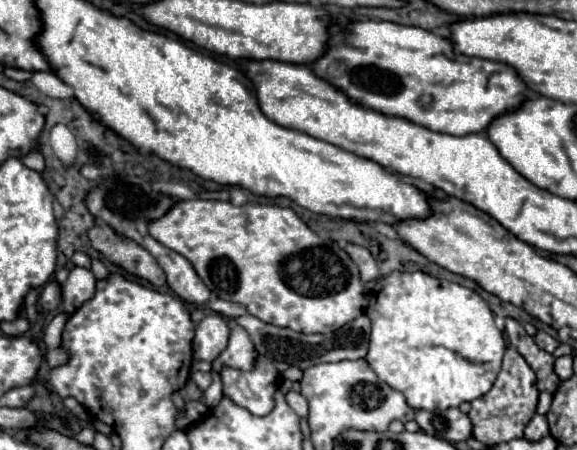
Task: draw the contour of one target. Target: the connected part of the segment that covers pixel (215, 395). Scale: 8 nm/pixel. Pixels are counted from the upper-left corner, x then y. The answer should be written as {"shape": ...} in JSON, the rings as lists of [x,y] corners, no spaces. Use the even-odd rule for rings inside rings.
{"shape":[[[211,371],[211,377],[213,377],[213,381],[211,381],[209,389],[203,393],[203,401],[205,401],[207,407],[213,409],[221,401],[223,389],[221,389],[221,377],[219,377],[219,373],[217,371]]]}

